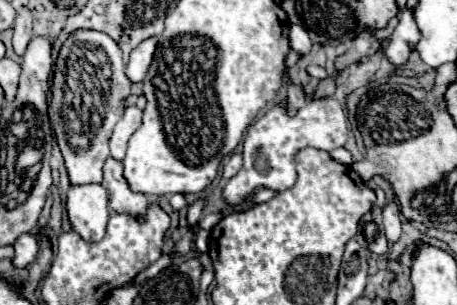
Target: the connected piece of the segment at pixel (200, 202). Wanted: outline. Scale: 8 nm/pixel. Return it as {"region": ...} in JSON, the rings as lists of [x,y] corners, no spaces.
{"region":[[[197,199],[193,205],[189,205],[189,225],[191,225],[191,227],[197,227],[205,203],[207,203],[205,199]]]}

